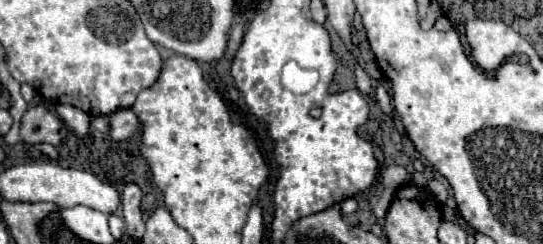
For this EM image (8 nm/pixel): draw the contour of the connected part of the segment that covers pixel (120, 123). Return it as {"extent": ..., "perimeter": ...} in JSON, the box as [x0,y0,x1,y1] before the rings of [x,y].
{"extent":[109,108,139,140],"perimeter":[[[119,108],[109,114],[109,136],[113,140],[129,140],[139,128],[139,120],[131,108]]]}

